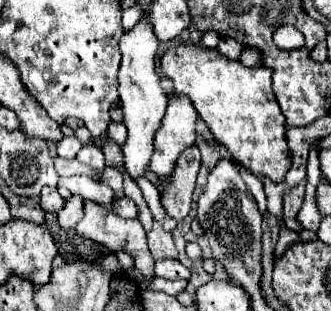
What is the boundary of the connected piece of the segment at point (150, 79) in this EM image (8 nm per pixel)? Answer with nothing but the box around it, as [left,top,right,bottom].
[119,21,167,179]

